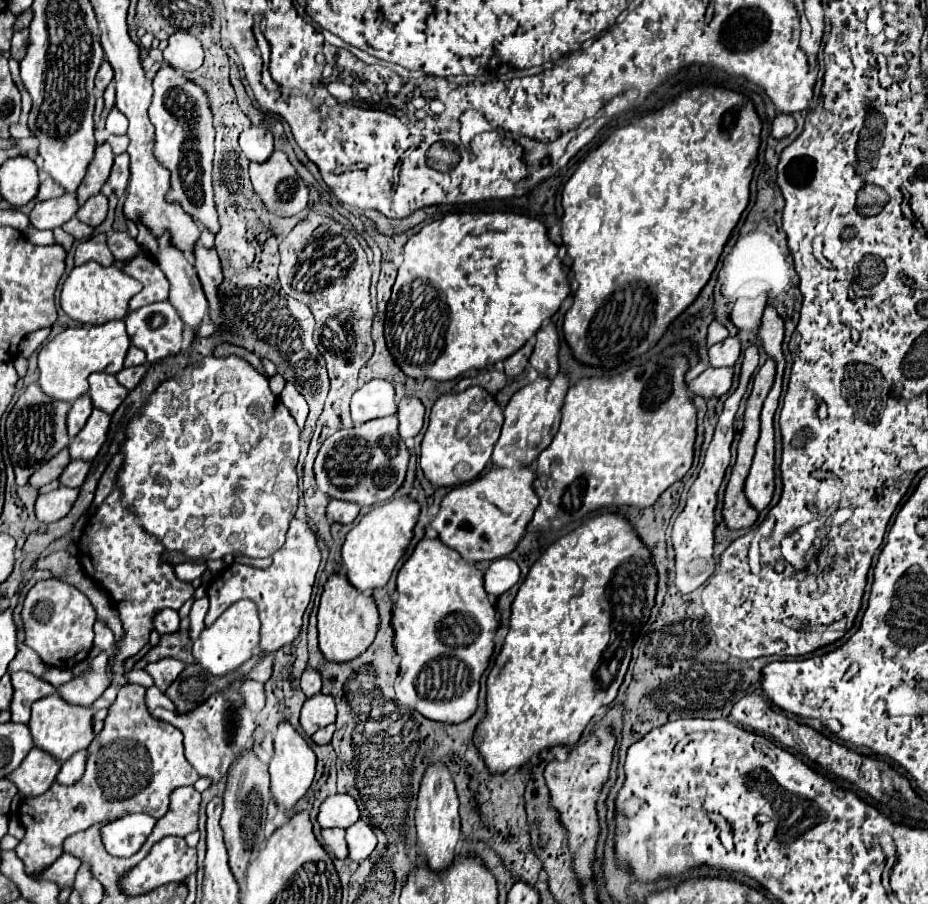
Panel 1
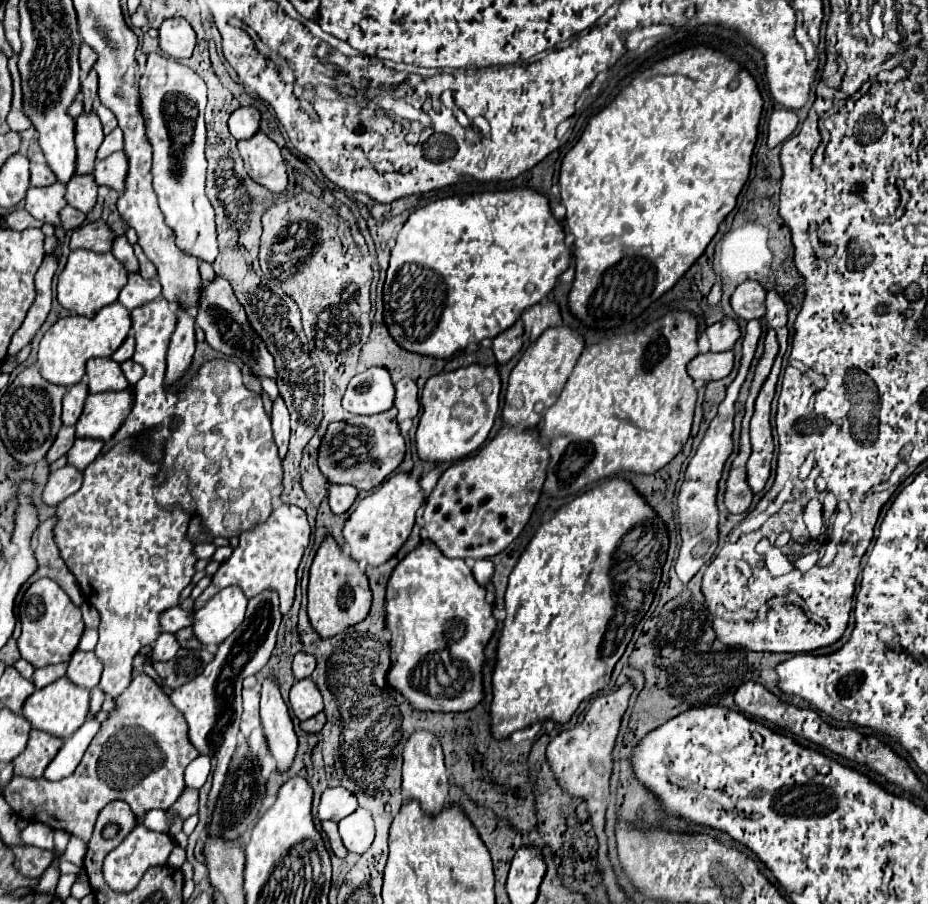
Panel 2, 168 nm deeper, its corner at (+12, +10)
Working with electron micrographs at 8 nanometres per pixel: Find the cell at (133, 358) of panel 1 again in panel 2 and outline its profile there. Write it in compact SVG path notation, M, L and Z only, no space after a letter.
M131 334L125 338L125 342L117 348L117 352L111 356L115 362L125 362L125 360L129 360L131 356L133 356L133 348L135 348L135 340L131 338Z

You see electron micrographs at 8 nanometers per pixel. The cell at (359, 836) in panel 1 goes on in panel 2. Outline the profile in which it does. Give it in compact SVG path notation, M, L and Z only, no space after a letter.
M357 808L353 814L349 814L347 818L339 820L337 826L339 826L341 840L343 840L343 844L345 844L345 848L349 852L363 854L371 846L371 842L375 838L373 818L363 808Z

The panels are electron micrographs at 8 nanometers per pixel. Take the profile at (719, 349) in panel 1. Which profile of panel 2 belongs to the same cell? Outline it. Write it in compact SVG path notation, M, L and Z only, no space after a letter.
M723 318L705 330L711 342L711 352L731 350L739 338L739 324L733 318Z

